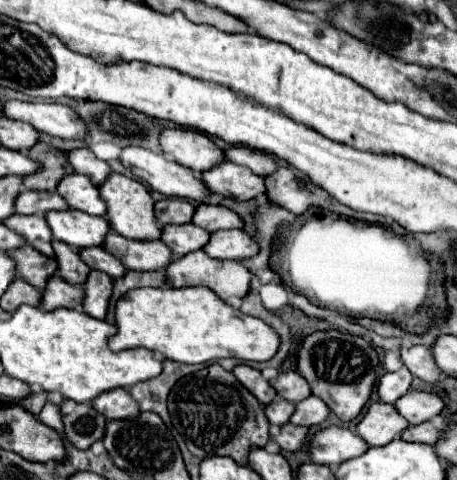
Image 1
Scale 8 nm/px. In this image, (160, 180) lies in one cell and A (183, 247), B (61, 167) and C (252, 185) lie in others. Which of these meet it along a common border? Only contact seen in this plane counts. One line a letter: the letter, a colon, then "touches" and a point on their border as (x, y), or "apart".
A: apart
B: apart
C: touches (203, 184)

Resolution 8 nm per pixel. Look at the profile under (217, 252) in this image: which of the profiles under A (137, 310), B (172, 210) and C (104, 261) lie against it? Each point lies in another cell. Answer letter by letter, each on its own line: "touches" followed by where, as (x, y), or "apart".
A: apart
B: apart
C: apart

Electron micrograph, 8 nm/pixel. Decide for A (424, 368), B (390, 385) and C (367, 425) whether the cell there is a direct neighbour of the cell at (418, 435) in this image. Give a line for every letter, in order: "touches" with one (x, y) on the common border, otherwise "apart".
A: apart
B: apart
C: touches (404, 428)

